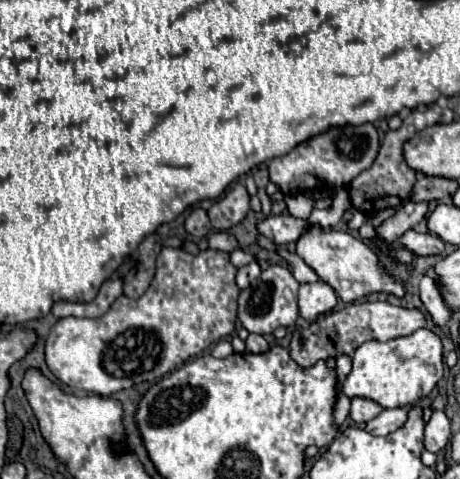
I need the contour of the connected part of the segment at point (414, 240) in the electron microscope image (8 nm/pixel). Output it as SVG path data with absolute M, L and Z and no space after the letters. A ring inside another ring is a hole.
M406 231L400 239L398 239L400 247L406 247L410 249L412 253L416 255L438 255L444 251L444 243L436 237L436 235L430 235L430 233L416 233L416 231Z

